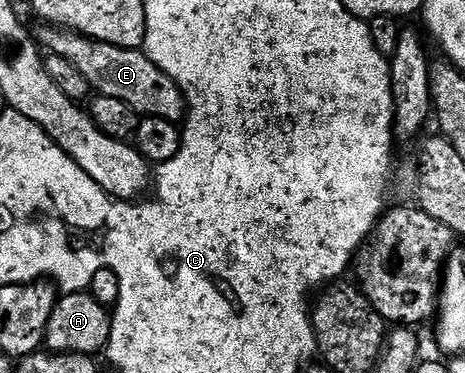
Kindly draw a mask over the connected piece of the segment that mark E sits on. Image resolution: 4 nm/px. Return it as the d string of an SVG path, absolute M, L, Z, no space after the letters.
M49 23L41 27L43 29L36 33L39 46L60 55L60 59L68 59L68 63L72 63L76 71L88 79L95 94L128 103L128 107L142 119L155 117L178 123L185 118L188 110L182 88L171 77L164 75L164 71L160 71L160 67L156 67L156 63L152 63L152 59L148 59L142 49L125 49L112 43L93 41L91 37L83 37L81 33Z

